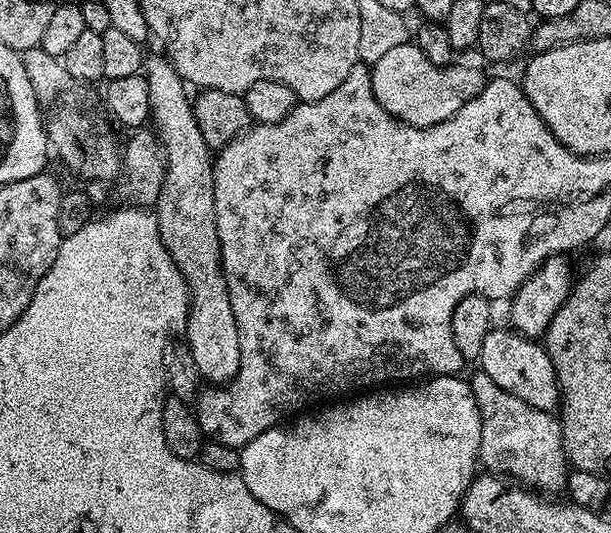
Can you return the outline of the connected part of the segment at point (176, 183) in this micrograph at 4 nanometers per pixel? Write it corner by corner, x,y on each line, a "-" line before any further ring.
148,57
145,62
151,109
149,122
163,146
167,161
163,187
153,213
161,240
169,256
173,256
191,297
185,345
193,352
193,364
197,364
204,383
231,384
241,364
241,340
237,336
237,320
233,316
233,304
229,304
229,288
223,275
213,151
205,144
201,128
197,128
195,108
189,94
187,98
188,83
171,67
166,57
158,57

